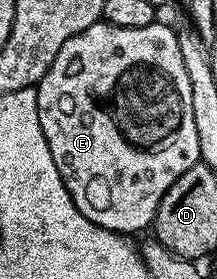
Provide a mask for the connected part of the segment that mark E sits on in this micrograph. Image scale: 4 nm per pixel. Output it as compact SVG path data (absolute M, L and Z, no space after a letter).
M100 22L89 26L89 30L81 30L65 46L61 46L61 54L53 58L53 66L49 66L46 74L39 79L35 88L37 94L37 118L41 122L41 130L45 134L45 142L49 142L49 154L53 154L53 162L57 162L57 170L81 214L102 228L108 228L120 234L132 234L142 228L152 227L157 206L161 198L195 164L200 163L197 146L197 129L193 123L193 105L189 91L189 74L185 74L185 62L181 62L181 46L177 46L178 31L167 24L156 22L149 26L137 26L137 30L125 30L125 26L113 26Z

